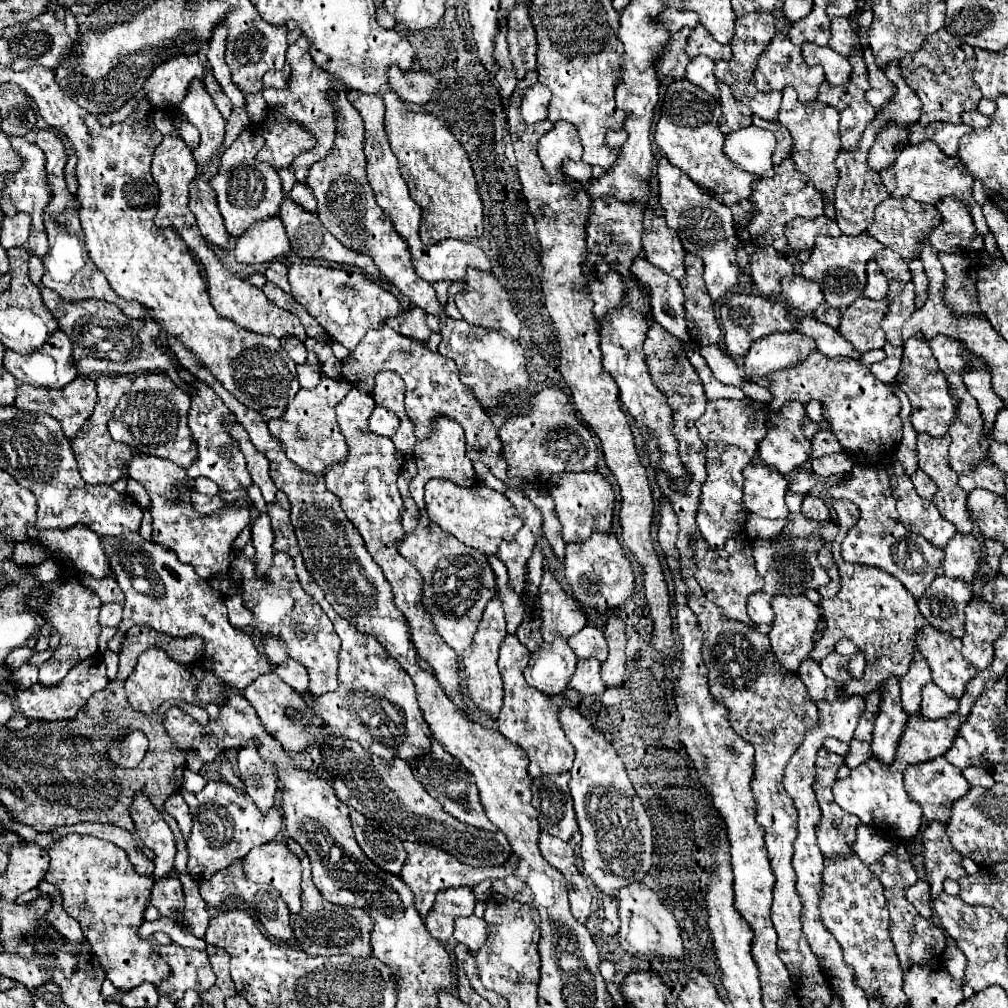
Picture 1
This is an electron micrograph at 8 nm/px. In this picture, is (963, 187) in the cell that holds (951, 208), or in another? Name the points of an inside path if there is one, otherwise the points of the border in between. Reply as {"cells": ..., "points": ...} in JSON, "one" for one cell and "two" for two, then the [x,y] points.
{"cells":"two","points":[[936,206],[945,197],[954,197],[962,202],[966,202],[972,215],[974,226],[984,236]]}

